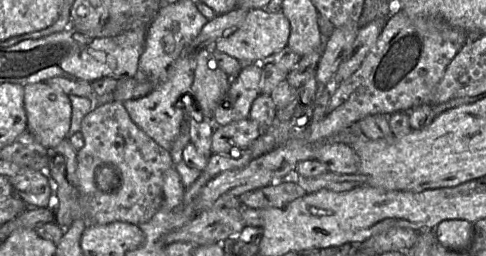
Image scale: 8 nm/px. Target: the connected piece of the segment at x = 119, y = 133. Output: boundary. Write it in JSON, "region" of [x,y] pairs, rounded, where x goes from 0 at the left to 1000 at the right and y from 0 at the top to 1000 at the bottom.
{"region":[[[224,398],[195,414],[169,469],[165,520],[173,570],[158,594],[156,730],[163,754],[167,852],[185,879],[235,863],[286,879],[302,867],[335,789],[335,684],[360,648],[350,590],[329,574],[267,461],[251,398]]]}

